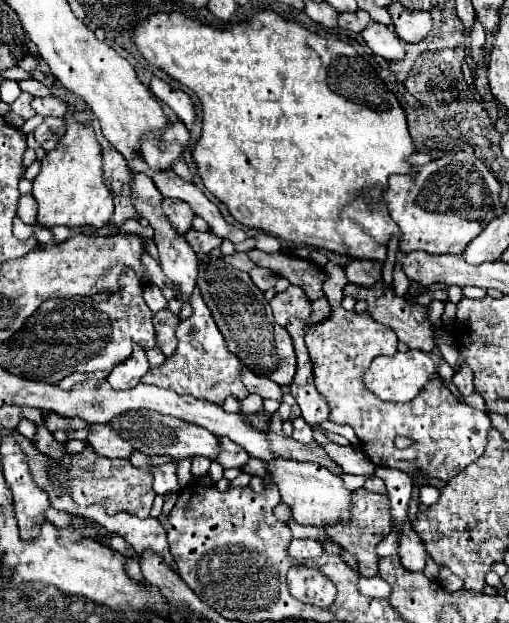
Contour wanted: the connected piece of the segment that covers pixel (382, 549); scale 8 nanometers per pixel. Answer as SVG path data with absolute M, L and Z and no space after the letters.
M389 534L383 542L377 544L377 558L385 558L385 556L393 556L395 550L397 550L397 540L399 540L399 534Z

